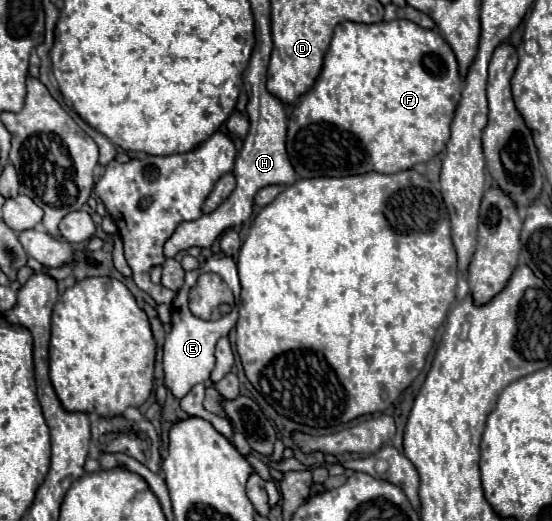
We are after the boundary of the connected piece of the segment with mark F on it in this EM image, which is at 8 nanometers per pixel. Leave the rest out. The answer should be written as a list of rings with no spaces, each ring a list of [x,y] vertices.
[[[392,20],[392,22],[378,22],[378,24],[356,24],[356,22],[342,22],[334,30],[332,44],[326,52],[322,72],[310,92],[306,92],[298,104],[292,110],[290,122],[288,122],[288,156],[290,162],[300,178],[318,178],[318,176],[344,176],[344,174],[366,174],[368,170],[376,170],[382,174],[396,174],[396,170],[410,170],[420,162],[430,162],[434,156],[444,152],[446,142],[450,138],[450,122],[454,116],[454,110],[460,102],[460,90],[462,90],[462,76],[458,70],[456,56],[452,48],[446,44],[446,40],[434,32],[420,28],[418,24],[410,20]]]

